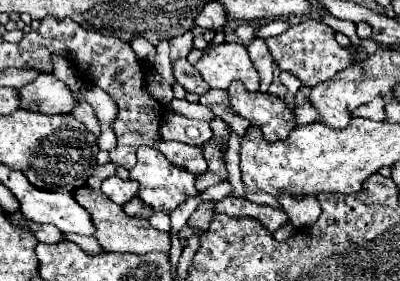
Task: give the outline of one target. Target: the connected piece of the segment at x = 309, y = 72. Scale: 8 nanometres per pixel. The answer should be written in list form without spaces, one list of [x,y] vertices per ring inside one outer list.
[[[312,18],[300,20],[292,24],[284,34],[266,38],[264,42],[272,54],[272,60],[278,64],[278,68],[292,72],[308,88],[324,82],[324,74],[338,74],[340,70],[352,64],[352,52],[348,48],[342,48],[336,42],[334,30],[324,22],[318,22]]]

